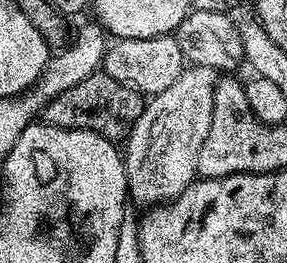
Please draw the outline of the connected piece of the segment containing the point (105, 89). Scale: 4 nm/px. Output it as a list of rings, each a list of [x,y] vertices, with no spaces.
[[[99,70],[56,96],[44,107],[42,118],[47,125],[61,127],[64,130],[92,131],[116,142],[127,135],[145,105],[143,95],[129,86],[118,84],[112,76]]]

